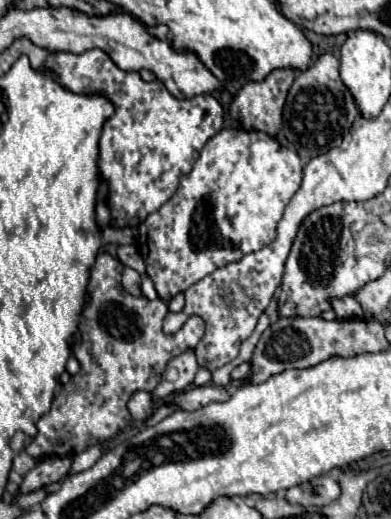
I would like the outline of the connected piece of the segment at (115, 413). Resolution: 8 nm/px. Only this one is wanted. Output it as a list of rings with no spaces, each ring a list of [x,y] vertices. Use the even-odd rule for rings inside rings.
[[[99,253],[91,267],[87,285],[91,303],[83,309],[79,321],[81,335],[77,345],[73,345],[73,355],[81,363],[81,373],[71,377],[53,399],[49,413],[37,421],[39,433],[25,447],[35,459],[53,453],[65,455],[65,441],[71,453],[81,453],[99,441],[111,439],[133,421],[133,417],[125,417],[125,403],[129,397],[135,391],[155,389],[165,365],[187,349],[195,349],[205,333],[205,321],[199,315],[191,315],[181,331],[165,335],[161,323],[169,311],[167,303],[125,293],[121,287],[121,269],[121,261],[109,253]]]

